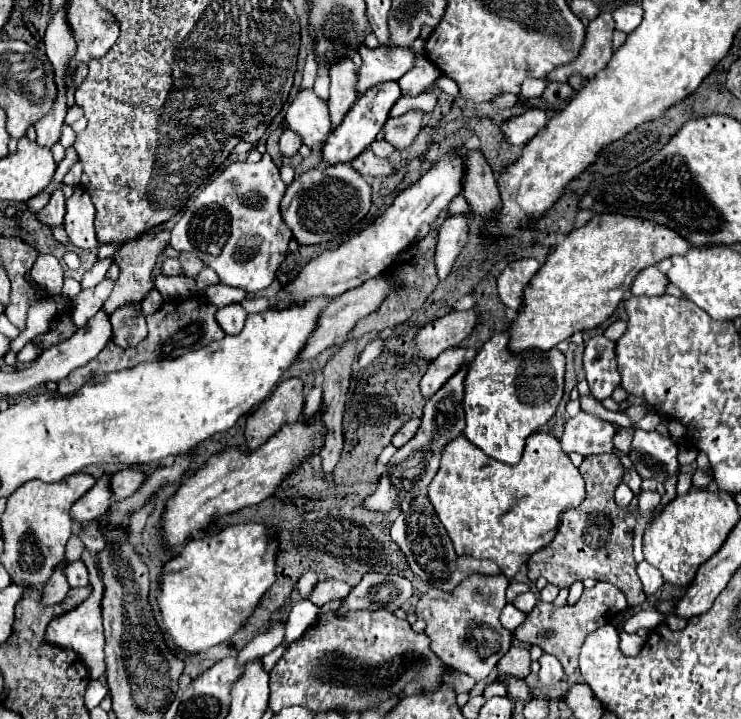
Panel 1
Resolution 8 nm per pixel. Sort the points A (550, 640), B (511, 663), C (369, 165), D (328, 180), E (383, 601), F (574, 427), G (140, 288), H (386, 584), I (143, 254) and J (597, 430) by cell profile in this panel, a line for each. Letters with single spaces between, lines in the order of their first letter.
A
B
C
D
E H
F J
G I

